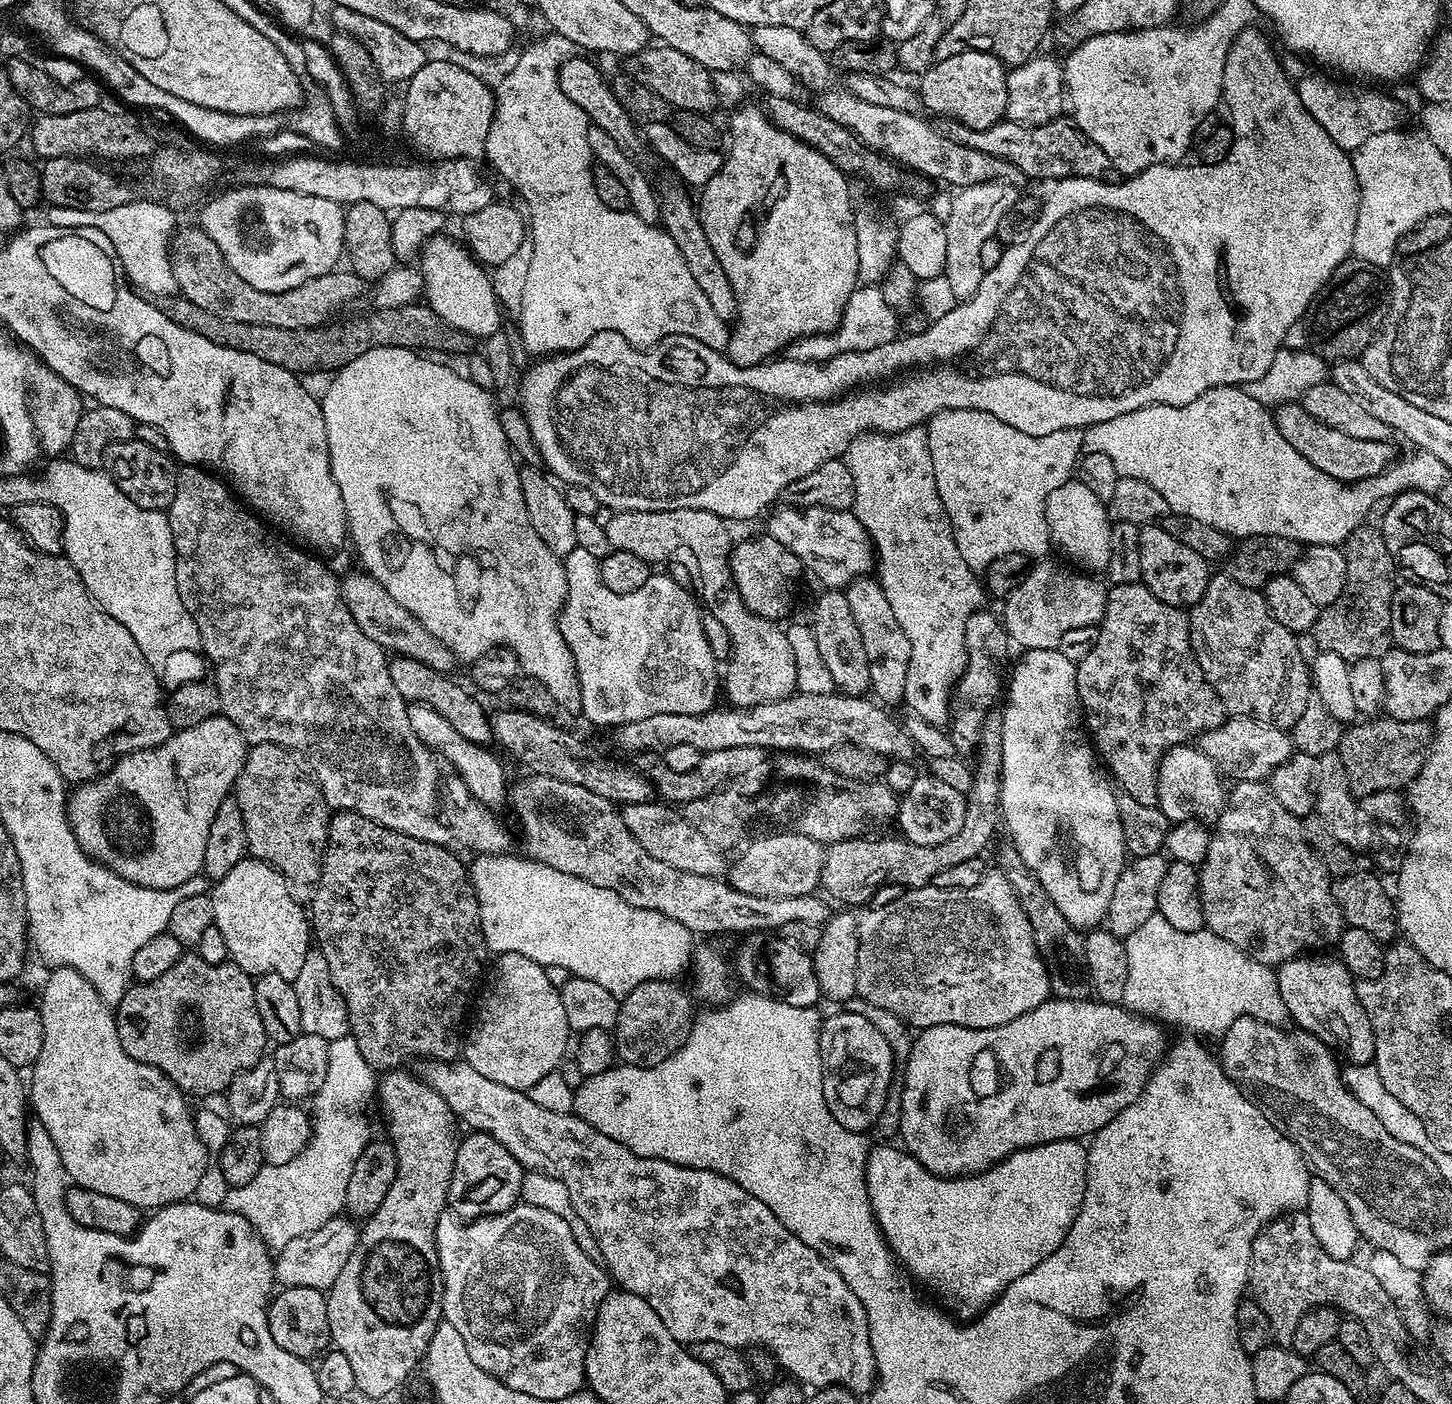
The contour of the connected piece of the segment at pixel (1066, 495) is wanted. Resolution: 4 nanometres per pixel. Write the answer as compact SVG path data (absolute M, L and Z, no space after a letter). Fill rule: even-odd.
M1073 478L1063 483L1054 490L1047 498L1046 516L1049 541L1070 560L1071 565L1084 572L1095 572L1094 570L1105 571L1110 560L1110 528L1112 521L1108 517L1108 510L1105 501L1098 498L1096 494L1079 479Z

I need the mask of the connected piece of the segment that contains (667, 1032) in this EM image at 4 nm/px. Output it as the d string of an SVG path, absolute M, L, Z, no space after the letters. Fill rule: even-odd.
M675 979L651 980L634 986L634 990L627 992L620 1000L620 1009L614 1029L615 1055L620 1064L633 1064L639 1068L652 1068L658 1062L670 1058L686 1042L692 1032L692 1000L684 988L676 985Z

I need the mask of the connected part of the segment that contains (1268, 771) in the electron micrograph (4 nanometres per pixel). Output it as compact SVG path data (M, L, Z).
M1229 715L1224 723L1219 724L1214 730L1203 732L1198 738L1198 747L1202 750L1202 754L1206 754L1206 758L1210 758L1210 762L1214 762L1221 773L1232 782L1237 780L1263 781L1272 775L1275 768L1282 766L1282 762L1291 758L1294 751L1292 737L1285 729L1276 728L1272 724L1264 724L1260 720L1255 720L1249 716L1234 715Z

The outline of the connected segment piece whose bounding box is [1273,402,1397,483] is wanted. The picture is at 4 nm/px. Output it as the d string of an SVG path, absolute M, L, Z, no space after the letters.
M1298 402L1282 404L1275 409L1273 420L1279 433L1294 450L1298 451L1312 466L1344 483L1360 483L1371 477L1383 475L1395 461L1397 454L1391 441L1366 442L1365 439L1352 438L1340 430L1334 430L1312 417Z

